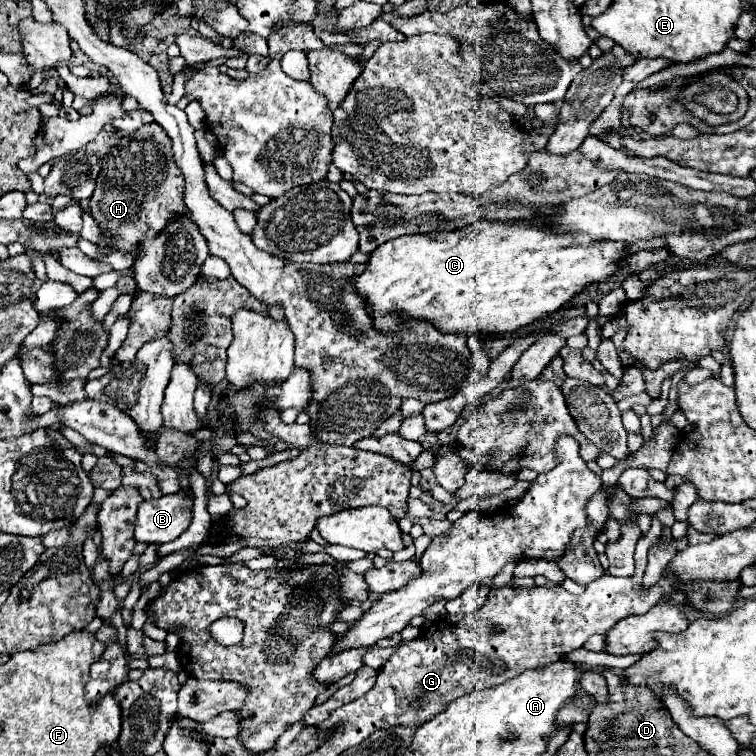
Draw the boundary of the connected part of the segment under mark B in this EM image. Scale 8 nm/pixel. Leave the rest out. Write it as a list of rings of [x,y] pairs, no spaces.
[[[186,492],[144,500],[138,506],[134,540],[142,544],[164,544],[176,540],[192,520],[192,500]]]

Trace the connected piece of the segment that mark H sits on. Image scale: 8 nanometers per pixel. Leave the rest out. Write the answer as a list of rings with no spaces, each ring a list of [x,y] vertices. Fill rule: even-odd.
[[[146,124],[128,138],[122,138],[100,164],[102,170],[96,180],[96,190],[88,200],[88,214],[108,238],[96,244],[102,254],[114,250],[136,254],[146,238],[158,236],[172,218],[188,214],[184,204],[184,176],[174,164],[172,140],[160,124]]]

